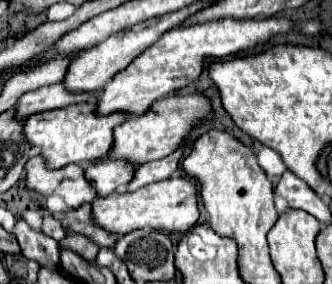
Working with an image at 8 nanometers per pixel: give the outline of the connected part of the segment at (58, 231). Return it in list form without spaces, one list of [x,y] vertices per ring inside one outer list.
[[[50,213],[44,215],[44,225],[42,225],[42,233],[56,239],[56,241],[62,241],[66,237],[66,229],[62,227],[62,223],[58,219],[54,219]]]

